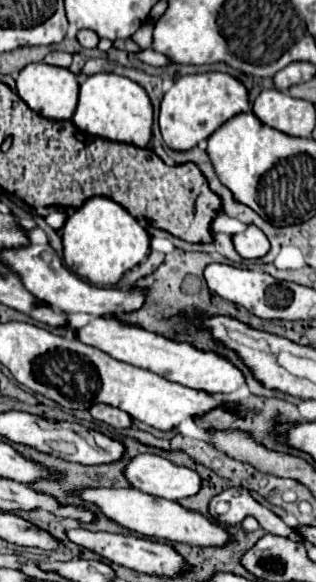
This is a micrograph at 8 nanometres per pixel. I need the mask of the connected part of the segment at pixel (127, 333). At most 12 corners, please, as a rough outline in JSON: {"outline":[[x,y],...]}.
{"outline":[[116,319],[76,329],[82,343],[214,395],[244,385],[216,353]]}

